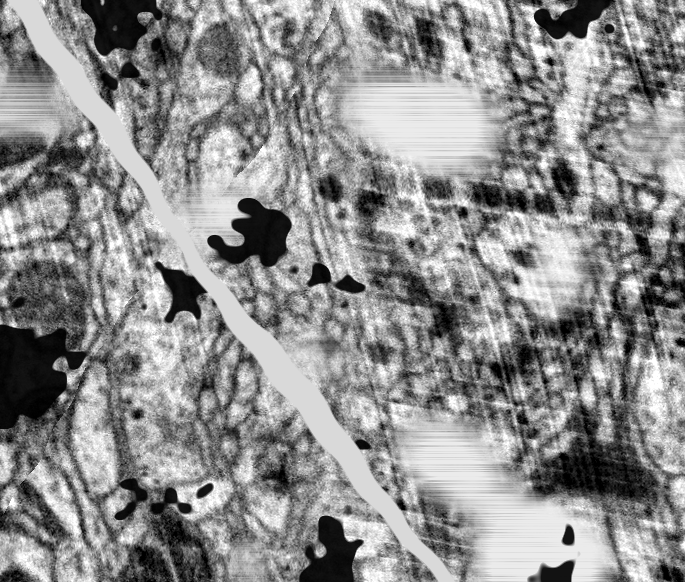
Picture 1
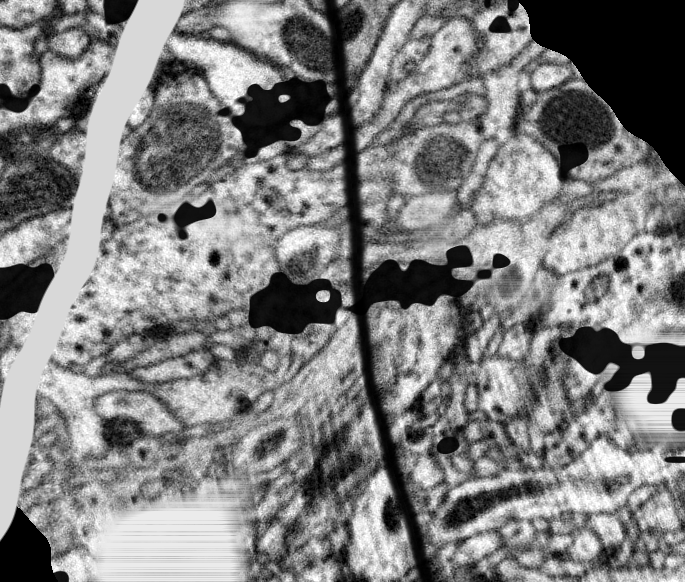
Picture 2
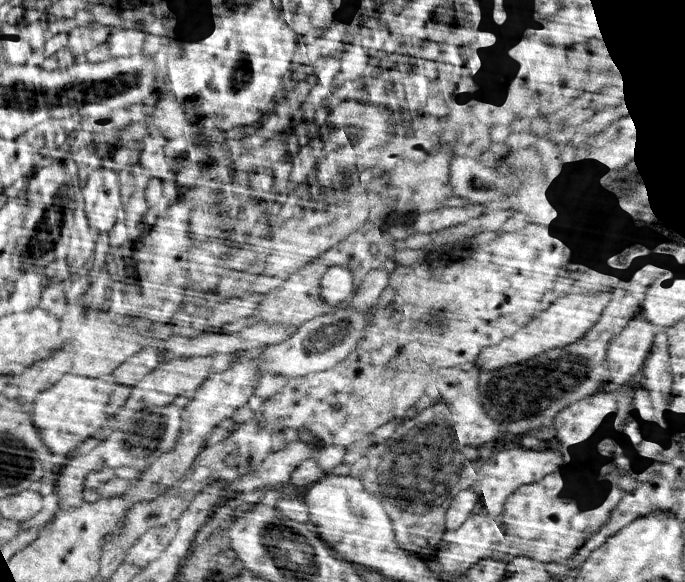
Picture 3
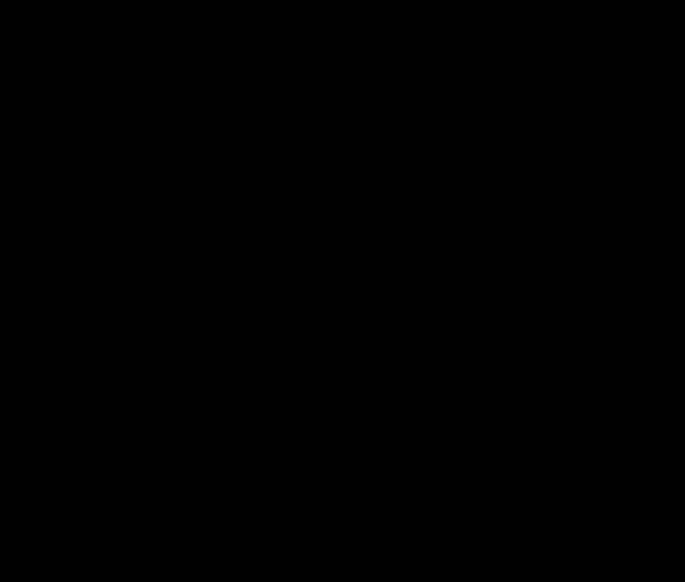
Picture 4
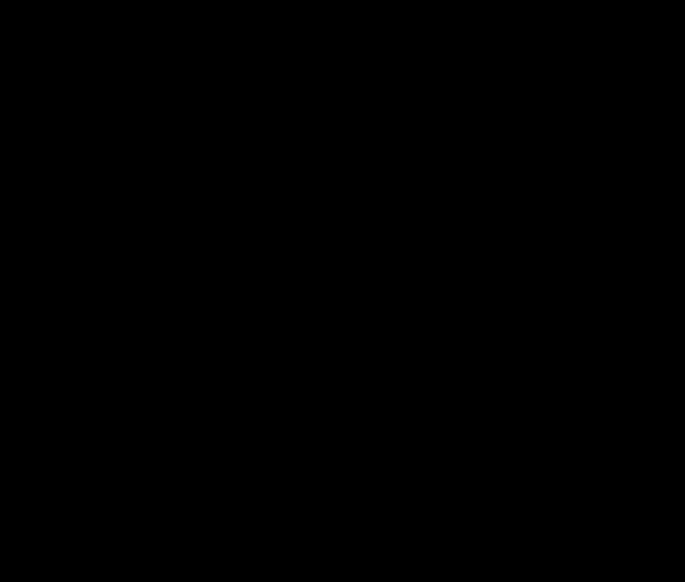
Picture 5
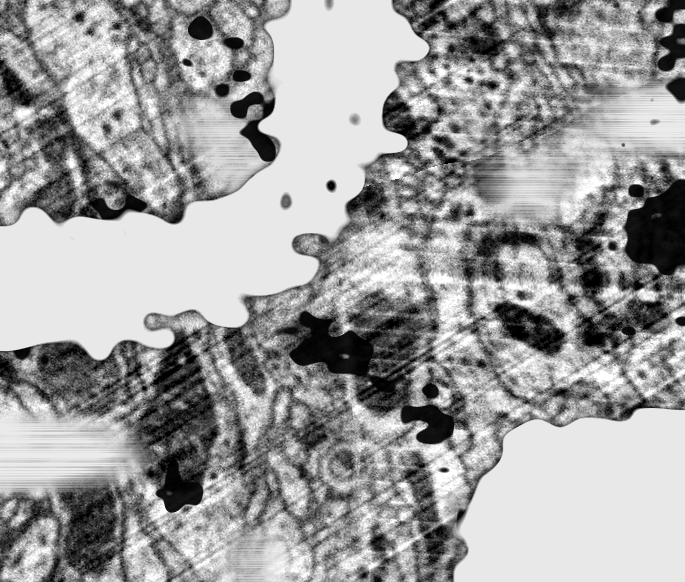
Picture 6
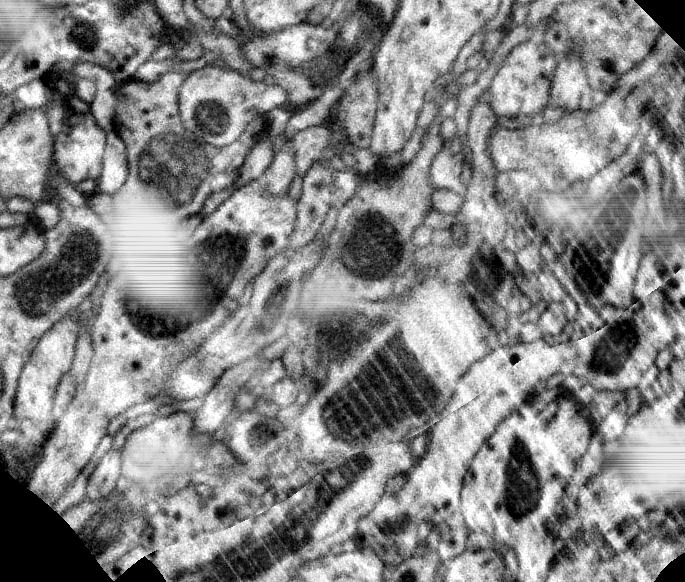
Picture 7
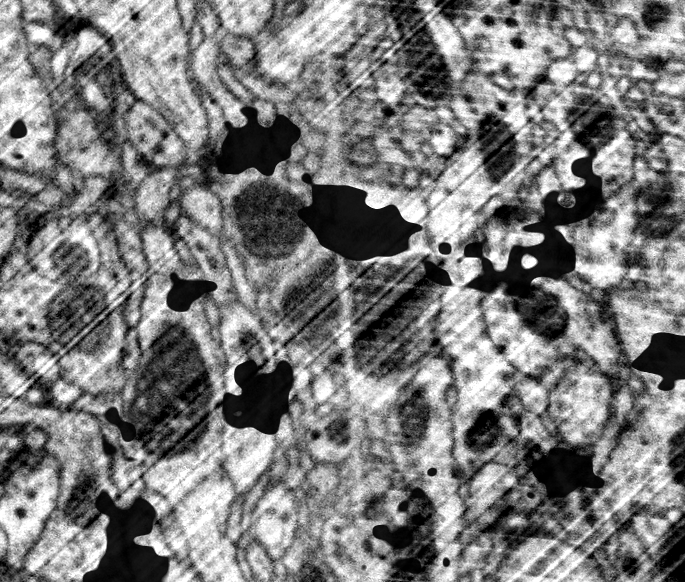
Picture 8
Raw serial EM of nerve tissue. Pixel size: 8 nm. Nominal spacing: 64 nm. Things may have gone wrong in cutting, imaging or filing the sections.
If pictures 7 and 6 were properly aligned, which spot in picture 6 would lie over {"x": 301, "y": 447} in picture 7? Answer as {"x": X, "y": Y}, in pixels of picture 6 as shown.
{"x": 377, "y": 440}

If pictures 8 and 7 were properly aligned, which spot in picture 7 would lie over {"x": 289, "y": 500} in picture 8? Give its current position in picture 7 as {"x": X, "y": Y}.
{"x": 178, "y": 445}

